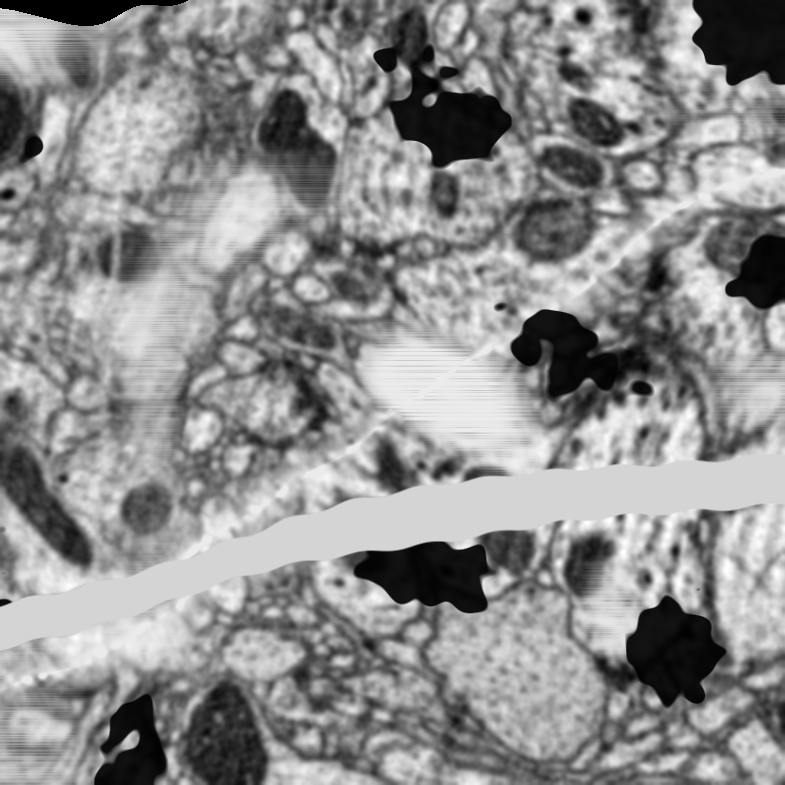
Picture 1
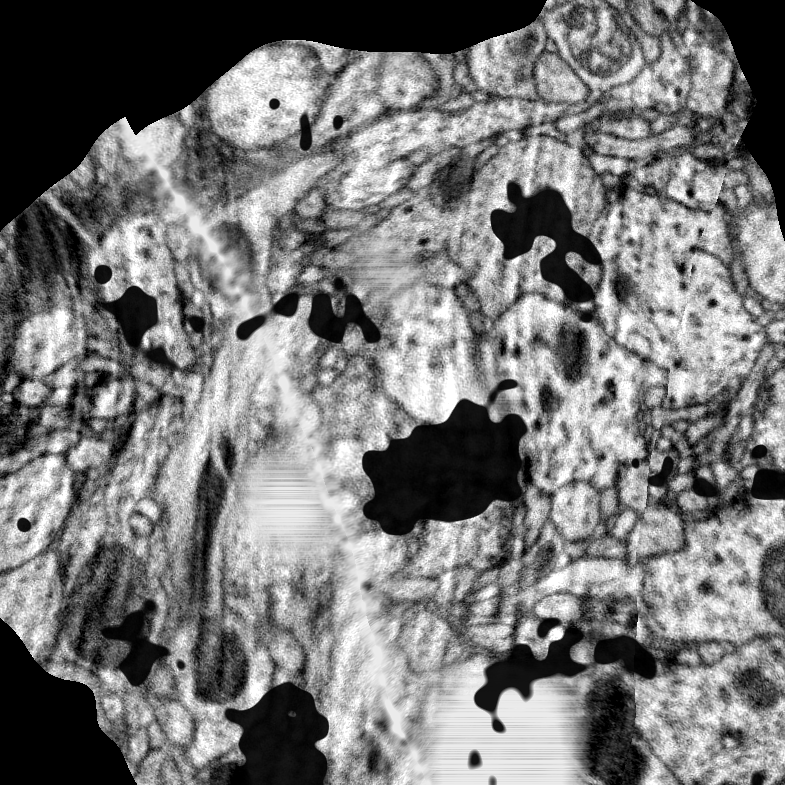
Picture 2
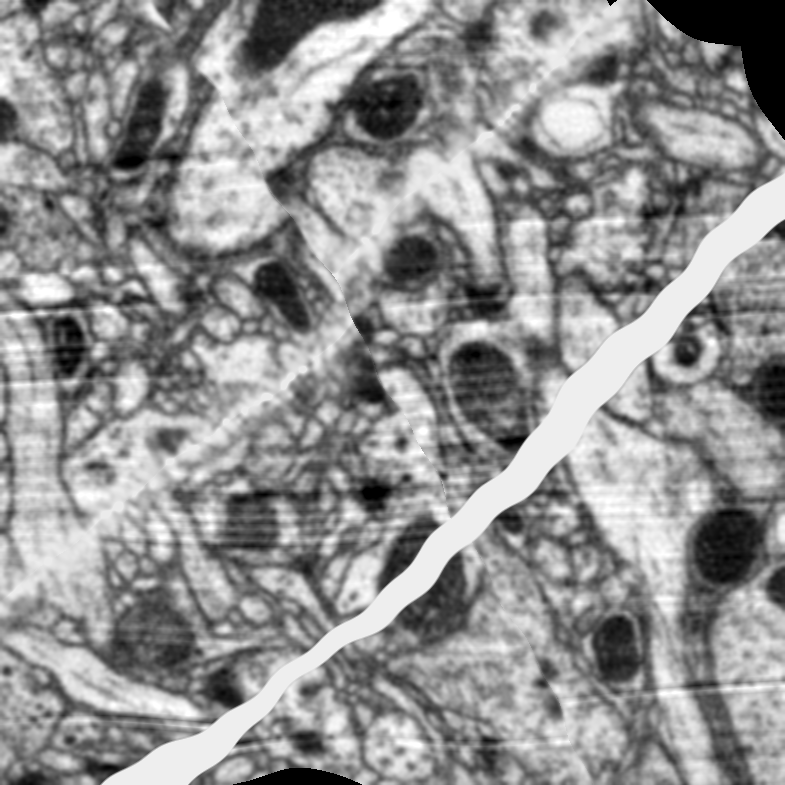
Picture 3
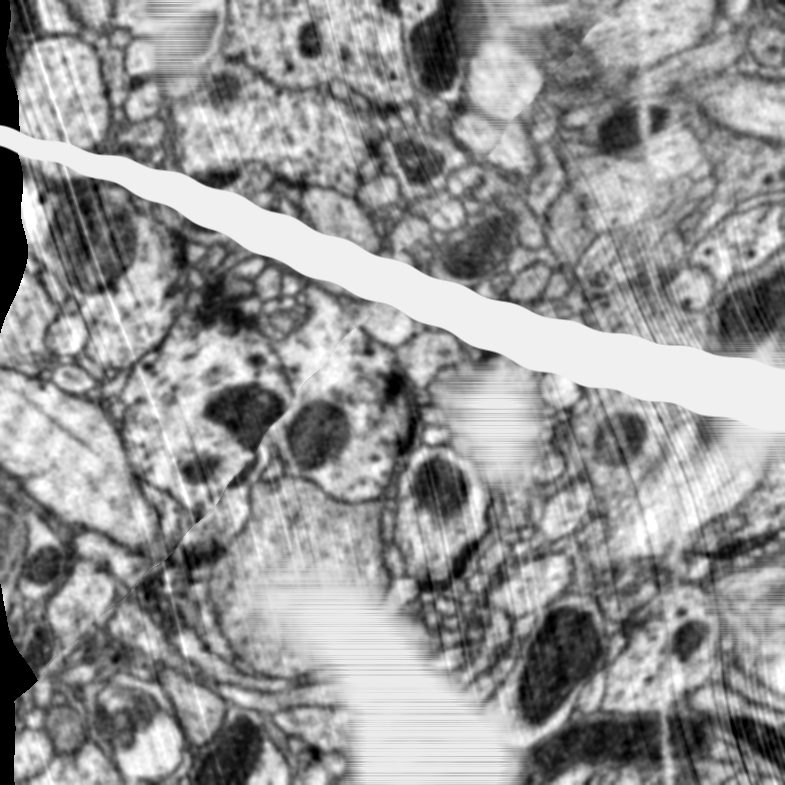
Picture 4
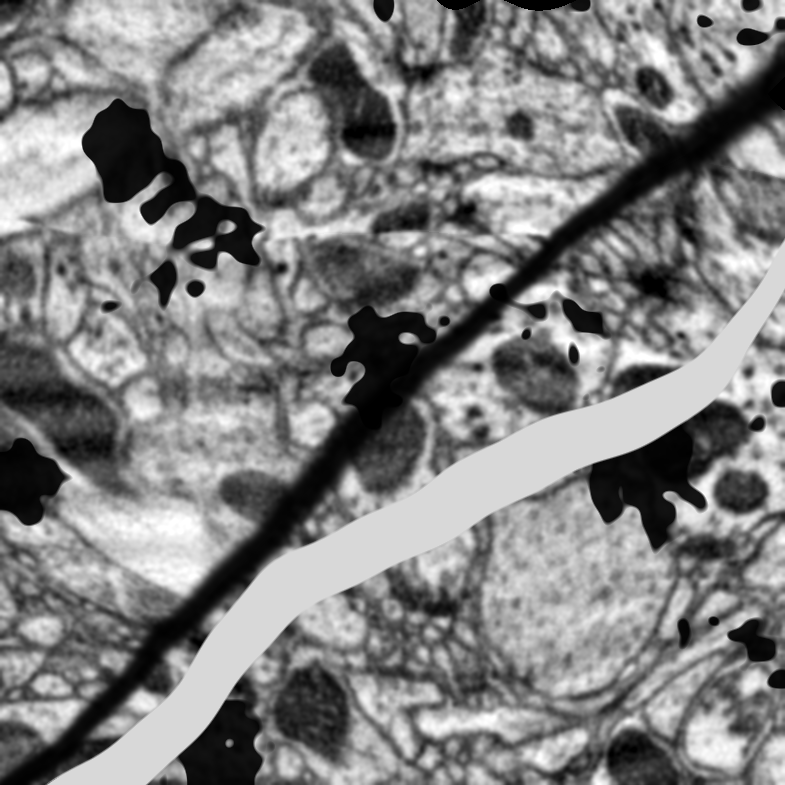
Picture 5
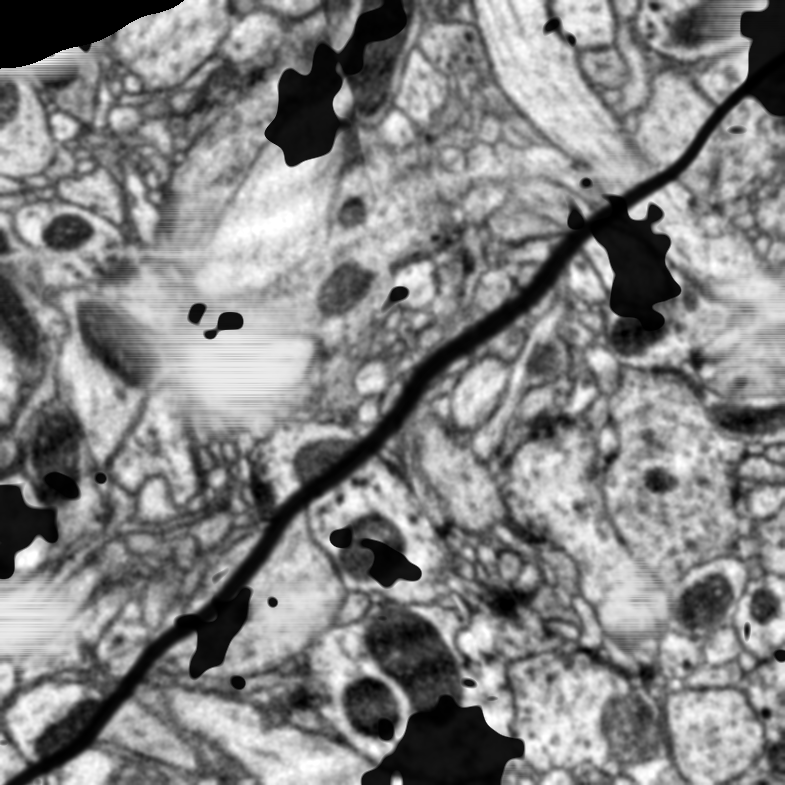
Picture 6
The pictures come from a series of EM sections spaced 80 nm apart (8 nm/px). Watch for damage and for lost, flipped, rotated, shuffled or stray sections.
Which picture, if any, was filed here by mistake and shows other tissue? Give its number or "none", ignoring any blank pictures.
3

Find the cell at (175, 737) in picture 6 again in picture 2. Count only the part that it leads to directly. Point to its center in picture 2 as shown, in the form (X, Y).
(556, 79)

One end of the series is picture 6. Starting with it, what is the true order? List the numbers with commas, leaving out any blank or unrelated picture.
6, 5, 4, 1, 2

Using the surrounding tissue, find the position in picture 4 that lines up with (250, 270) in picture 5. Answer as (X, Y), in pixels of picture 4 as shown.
(583, 198)

